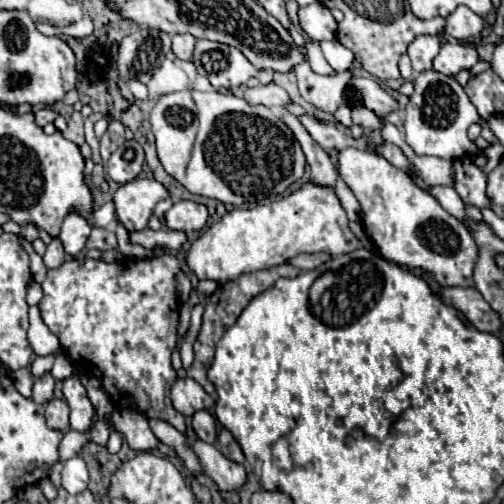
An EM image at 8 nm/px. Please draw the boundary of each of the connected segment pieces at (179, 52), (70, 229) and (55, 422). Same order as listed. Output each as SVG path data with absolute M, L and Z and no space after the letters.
M174 34L172 36L172 52L182 60L190 60L194 42L196 42L196 38L192 34Z
M72 212L64 218L62 230L60 230L60 240L64 246L64 252L72 258L80 256L82 250L86 248L86 240L90 236L90 224L86 218L82 218L80 214Z
M52 398L50 402L46 402L46 420L48 420L50 428L68 432L70 430L68 416L70 416L70 408L68 408L68 404L64 400Z

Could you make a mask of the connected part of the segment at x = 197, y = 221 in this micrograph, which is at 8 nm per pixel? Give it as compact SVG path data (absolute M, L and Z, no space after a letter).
M180 200L176 202L164 216L164 226L170 230L182 230L182 232L198 232L206 226L208 210L202 204Z

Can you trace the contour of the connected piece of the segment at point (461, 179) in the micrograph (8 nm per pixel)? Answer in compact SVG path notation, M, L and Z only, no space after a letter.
M458 158L452 162L454 170L454 190L464 200L464 204L472 204L478 210L490 206L490 196L486 192L488 188L488 174L478 168L474 162L468 166L464 158Z

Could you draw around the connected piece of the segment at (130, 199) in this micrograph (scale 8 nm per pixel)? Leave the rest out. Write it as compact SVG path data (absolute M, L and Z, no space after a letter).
M132 180L122 184L114 194L116 220L128 230L144 230L150 214L154 212L156 202L168 198L168 190L152 180Z

